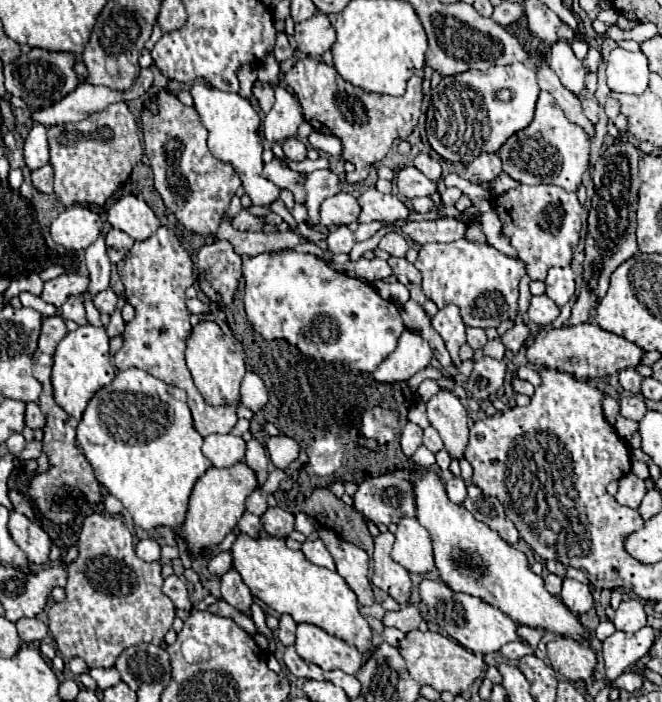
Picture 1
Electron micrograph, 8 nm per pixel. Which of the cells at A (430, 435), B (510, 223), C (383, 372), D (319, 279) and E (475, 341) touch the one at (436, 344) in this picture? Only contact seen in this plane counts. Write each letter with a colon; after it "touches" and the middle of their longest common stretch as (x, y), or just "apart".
A: apart
B: apart
C: touches (422, 338)
D: touches (401, 318)
E: apart

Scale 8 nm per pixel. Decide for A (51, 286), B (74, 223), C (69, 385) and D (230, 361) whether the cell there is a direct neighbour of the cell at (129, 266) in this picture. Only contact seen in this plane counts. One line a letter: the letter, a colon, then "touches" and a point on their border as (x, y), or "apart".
A: apart
B: apart
C: touches (113, 364)
D: touches (193, 380)

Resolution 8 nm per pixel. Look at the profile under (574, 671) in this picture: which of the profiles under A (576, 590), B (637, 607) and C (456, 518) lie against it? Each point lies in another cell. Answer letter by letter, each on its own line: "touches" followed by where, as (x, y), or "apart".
A: apart
B: apart
C: touches (572, 639)

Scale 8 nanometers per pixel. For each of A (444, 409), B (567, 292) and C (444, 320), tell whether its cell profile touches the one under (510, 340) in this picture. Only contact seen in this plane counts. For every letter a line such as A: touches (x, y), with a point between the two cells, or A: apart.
A: apart
B: apart
C: apart

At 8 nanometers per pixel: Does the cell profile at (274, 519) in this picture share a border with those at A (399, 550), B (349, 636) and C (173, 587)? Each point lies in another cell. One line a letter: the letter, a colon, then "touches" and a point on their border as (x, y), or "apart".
A: apart
B: touches (273, 536)
C: apart

